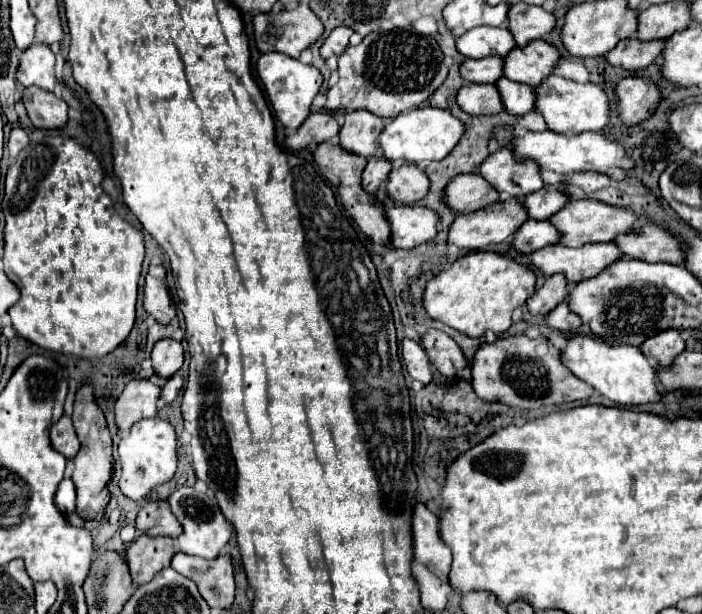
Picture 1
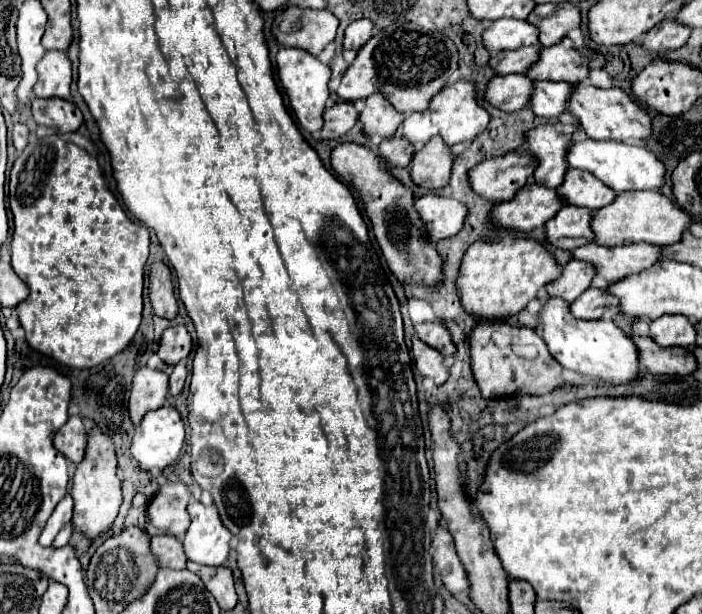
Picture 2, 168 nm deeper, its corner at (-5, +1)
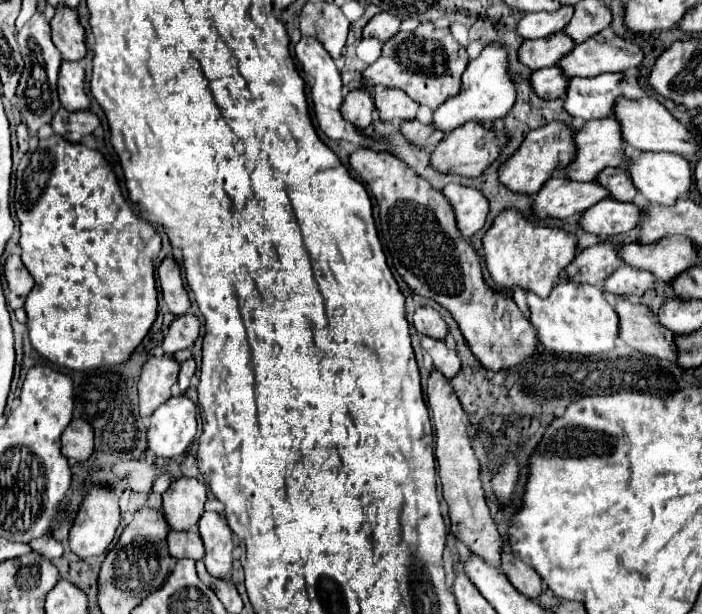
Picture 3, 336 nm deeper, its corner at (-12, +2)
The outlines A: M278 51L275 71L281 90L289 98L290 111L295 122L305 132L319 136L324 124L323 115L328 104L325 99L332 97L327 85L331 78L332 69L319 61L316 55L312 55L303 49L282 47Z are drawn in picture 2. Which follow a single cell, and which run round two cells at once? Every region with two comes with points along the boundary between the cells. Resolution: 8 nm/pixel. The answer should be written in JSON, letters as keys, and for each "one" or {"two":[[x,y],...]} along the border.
{"A":"one"}

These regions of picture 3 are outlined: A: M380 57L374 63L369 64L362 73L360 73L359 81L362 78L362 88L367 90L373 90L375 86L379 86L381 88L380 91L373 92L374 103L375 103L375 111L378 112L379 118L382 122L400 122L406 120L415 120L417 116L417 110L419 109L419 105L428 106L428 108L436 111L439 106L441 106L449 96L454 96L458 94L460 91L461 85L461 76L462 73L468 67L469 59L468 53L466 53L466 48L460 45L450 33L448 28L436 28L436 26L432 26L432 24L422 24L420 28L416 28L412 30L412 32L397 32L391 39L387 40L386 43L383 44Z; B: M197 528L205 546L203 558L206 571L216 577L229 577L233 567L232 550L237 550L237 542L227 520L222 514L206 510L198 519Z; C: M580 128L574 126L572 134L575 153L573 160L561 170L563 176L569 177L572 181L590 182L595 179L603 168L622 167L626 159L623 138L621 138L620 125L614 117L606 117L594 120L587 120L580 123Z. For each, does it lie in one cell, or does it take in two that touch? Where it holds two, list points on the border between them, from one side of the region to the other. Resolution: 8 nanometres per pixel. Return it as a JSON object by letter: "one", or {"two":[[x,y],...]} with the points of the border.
{"A":{"two":[[381,88],[399,88],[418,105]]},"B":"one","C":"one"}

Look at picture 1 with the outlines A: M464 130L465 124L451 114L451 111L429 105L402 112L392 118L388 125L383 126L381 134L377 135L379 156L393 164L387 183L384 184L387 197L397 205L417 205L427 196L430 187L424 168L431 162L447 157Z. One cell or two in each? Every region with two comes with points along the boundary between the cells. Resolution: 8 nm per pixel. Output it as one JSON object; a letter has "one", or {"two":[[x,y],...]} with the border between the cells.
{"A":{"two":[[393,164],[407,161],[423,168]]}}

